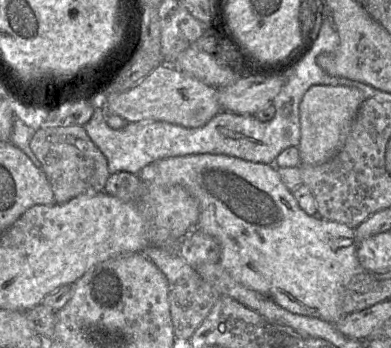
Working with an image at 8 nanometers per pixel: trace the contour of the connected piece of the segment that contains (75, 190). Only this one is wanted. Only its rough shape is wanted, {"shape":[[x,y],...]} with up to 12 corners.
{"shape":[[83,126],[41,127],[30,148],[56,203],[104,191],[107,160]]}

